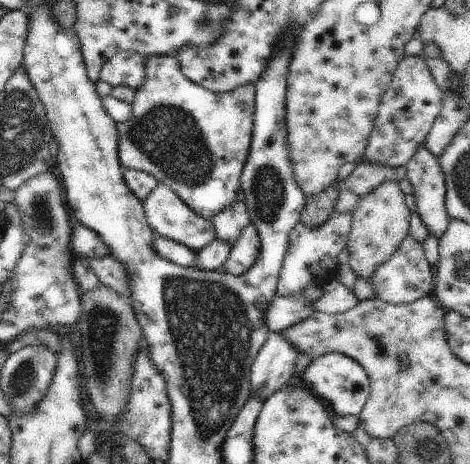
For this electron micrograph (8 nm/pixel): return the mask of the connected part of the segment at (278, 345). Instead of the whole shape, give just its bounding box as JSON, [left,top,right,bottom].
[250,333,298,402]

